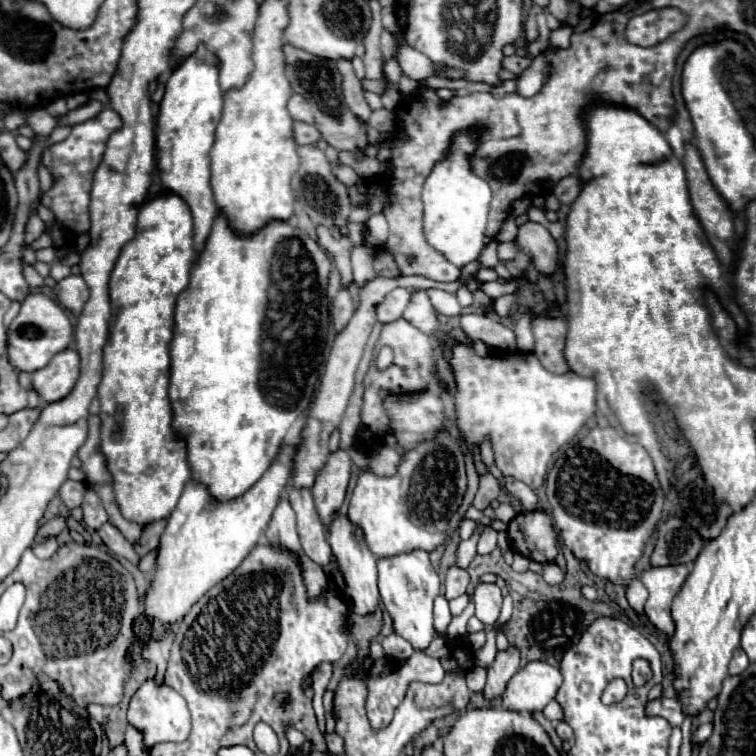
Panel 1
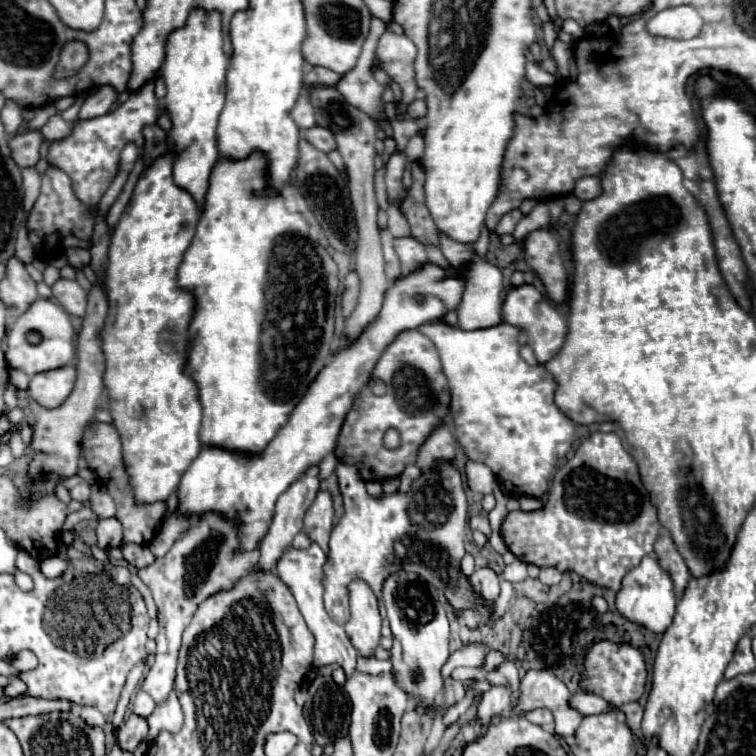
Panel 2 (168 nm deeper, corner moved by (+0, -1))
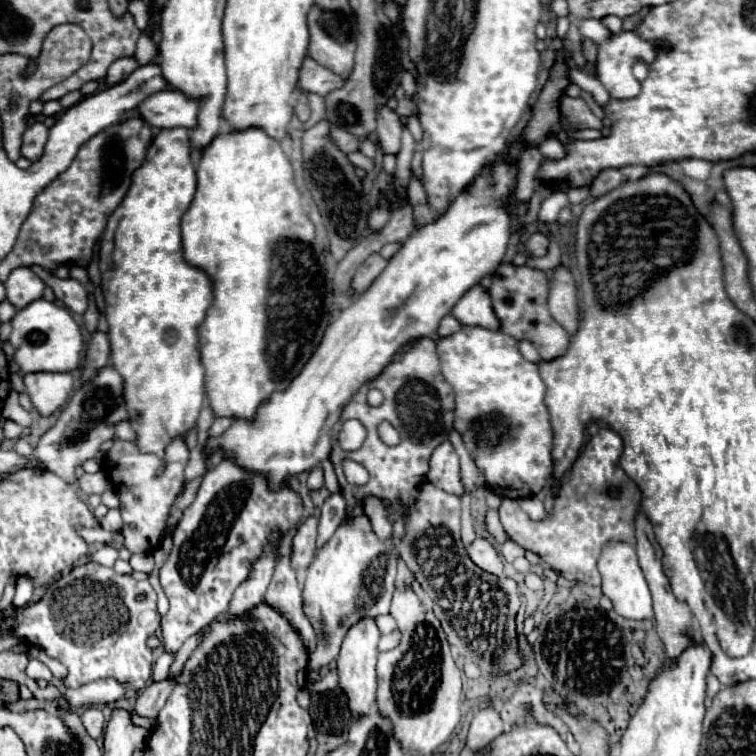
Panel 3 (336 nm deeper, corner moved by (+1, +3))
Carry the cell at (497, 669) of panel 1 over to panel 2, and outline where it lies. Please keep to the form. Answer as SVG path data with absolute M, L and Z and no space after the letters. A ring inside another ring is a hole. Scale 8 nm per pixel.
M509 685L505 687L491 687L489 691L485 691L481 695L481 703L479 703L479 721L483 725L477 725L477 735L483 735L487 725L493 719L499 719L503 715L507 715L507 709L511 707L511 689Z

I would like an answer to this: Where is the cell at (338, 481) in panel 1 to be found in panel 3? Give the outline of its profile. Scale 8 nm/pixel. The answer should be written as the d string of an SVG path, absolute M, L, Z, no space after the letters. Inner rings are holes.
M308 517L294 535L292 543L292 569L304 569L316 557L316 535L318 535L318 517Z

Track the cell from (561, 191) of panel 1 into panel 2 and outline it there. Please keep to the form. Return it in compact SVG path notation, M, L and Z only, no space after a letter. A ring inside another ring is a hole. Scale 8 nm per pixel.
M581 177L581 181L577 181L577 185L573 189L573 195L581 201L589 201L589 199L597 197L599 193L601 193L599 177Z

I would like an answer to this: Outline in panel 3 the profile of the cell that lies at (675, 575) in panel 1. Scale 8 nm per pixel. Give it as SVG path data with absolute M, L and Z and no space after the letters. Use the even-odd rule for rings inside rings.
M608 541L608 545L604 545L604 549L602 549L598 569L602 575L602 593L612 601L614 611L618 615L622 615L626 619L650 619L650 617L654 617L650 589L646 585L646 579L644 579L640 565L638 565L636 551L630 543Z

